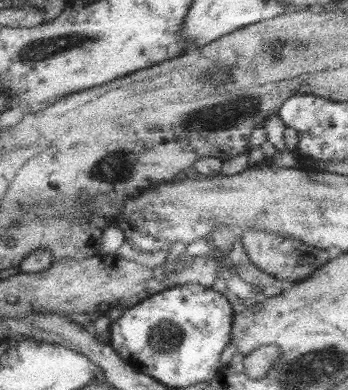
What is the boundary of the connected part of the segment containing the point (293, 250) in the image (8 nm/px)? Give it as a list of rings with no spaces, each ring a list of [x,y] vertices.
[[[256,227],[242,232],[241,241],[252,264],[283,283],[299,282],[311,276],[315,272],[314,270],[320,266],[315,257],[311,255],[313,248],[308,248],[308,245],[303,245],[298,240],[284,234],[275,234],[259,230]]]

